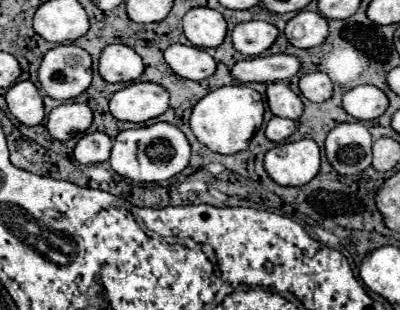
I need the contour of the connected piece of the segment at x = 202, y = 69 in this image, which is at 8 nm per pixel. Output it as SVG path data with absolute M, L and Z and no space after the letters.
M174 43L164 51L164 59L168 67L182 79L202 81L216 71L216 61L198 47Z

